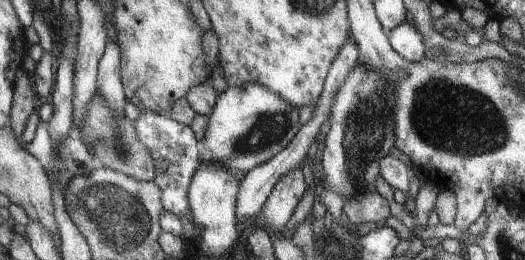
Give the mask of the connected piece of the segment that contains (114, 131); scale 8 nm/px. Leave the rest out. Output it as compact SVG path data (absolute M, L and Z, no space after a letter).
M100 95L90 101L87 115L83 120L83 129L80 139L99 157L104 167L110 167L118 172L139 179L140 181L152 181L155 177L155 163L151 152L137 138L135 122L129 120L125 115L119 115Z

